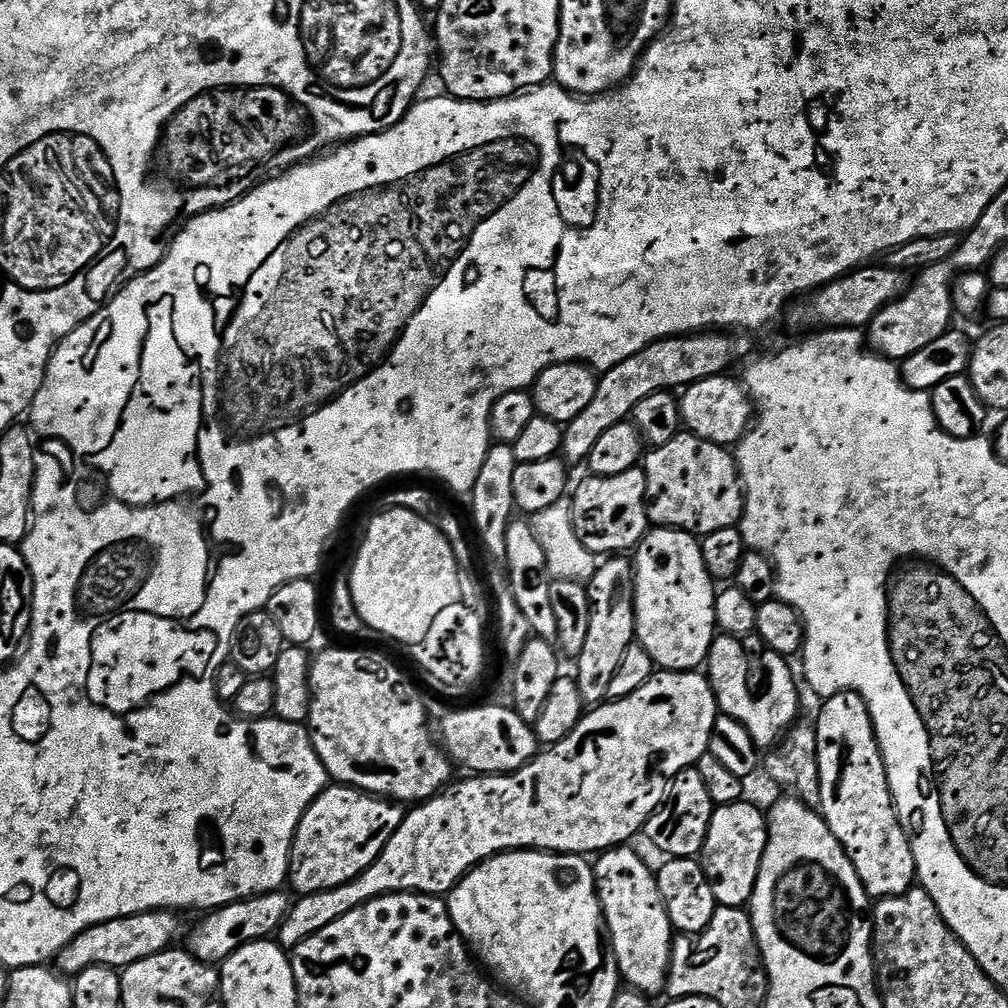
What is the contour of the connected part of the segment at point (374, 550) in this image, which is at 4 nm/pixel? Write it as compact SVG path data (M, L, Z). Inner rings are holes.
M409 508L384 510L381 516L369 522L368 533L360 544L360 553L350 571L354 606L358 606L358 614L362 614L365 629L373 628L396 640L400 646L408 640L420 640L420 636L424 636L428 616L433 616L444 608L444 604L452 604L452 600L456 600L456 571L459 568L454 550L450 550L450 542L446 542L446 538L430 521L414 514Z

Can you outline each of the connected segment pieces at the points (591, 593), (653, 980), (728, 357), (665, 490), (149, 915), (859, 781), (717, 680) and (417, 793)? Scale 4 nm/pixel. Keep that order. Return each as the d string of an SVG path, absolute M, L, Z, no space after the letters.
M616 554L599 565L591 580L587 581L588 597L592 603L590 614L590 630L586 633L586 647L580 656L575 657L576 672L574 678L578 682L580 696L585 705L599 706L609 699L610 682L614 682L614 674L618 674L618 666L622 666L622 658L626 658L626 650L636 640L636 615L634 614L634 578L636 570L633 561L627 555Z
M632 846L609 848L599 853L595 861L596 889L602 902L604 920L608 924L608 939L612 941L614 958L620 971L623 983L629 989L644 993L649 998L656 998L668 986L668 968L672 964L672 941L674 929L666 914L666 906L662 902L662 894L658 890L656 872L648 869L648 864L632 849Z
M705 330L690 336L671 336L653 344L647 344L634 358L618 362L610 371L596 381L596 393L590 406L578 414L564 428L562 456L569 465L587 461L594 442L610 430L610 426L625 423L631 417L634 406L655 392L683 390L694 382L702 382L711 376L722 376L732 364L732 340L728 334L716 330Z
M684 430L670 438L666 446L651 449L643 457L642 467L646 474L648 495L648 519L653 525L681 528L697 538L714 534L714 530L735 528L744 514L744 486L740 483L740 471L736 469L736 457L723 444L706 442Z
M161 910L143 912L126 918L114 918L110 922L96 924L88 928L70 946L66 946L56 957L54 964L65 977L75 978L80 972L95 964L107 968L123 970L142 958L150 958L159 952L169 951L180 936L180 920L175 911Z
M850 691L827 697L821 704L820 717L814 720L820 775L818 811L854 862L869 897L885 900L906 894L917 883L916 863L892 801L870 710L858 693Z
M720 634L708 651L706 675L716 695L716 707L723 715L746 726L757 749L777 747L784 739L784 733L797 723L800 692L788 664L791 663L785 657L771 652L758 638Z
M328 648L319 657L312 661L312 705L306 721L312 734L312 745L322 758L322 766L327 770L329 777L337 785L358 788L361 792L371 792L374 796L383 796L404 806L415 806L423 801L431 800L440 795L442 789L453 779L454 765L448 758L448 753L438 743L437 737L427 728L428 712L424 709L424 700L414 685L408 684L408 676L392 660L384 656L375 656L372 652L351 652L348 648Z

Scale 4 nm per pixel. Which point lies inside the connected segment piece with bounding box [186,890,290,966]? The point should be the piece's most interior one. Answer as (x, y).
(226, 929)

